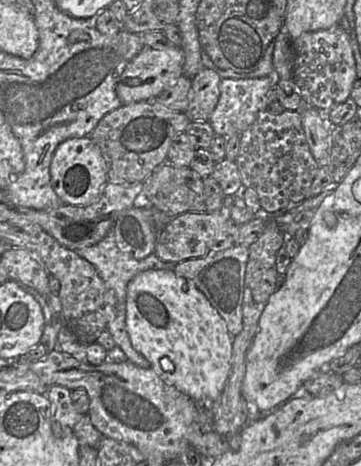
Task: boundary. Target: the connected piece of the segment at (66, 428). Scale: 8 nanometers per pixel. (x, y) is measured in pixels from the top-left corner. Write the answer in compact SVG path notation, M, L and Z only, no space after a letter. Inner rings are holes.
M53 385L48 388L46 394L51 404L52 419L61 423L61 436L73 433L74 426L84 416L74 407L70 392L67 387Z

